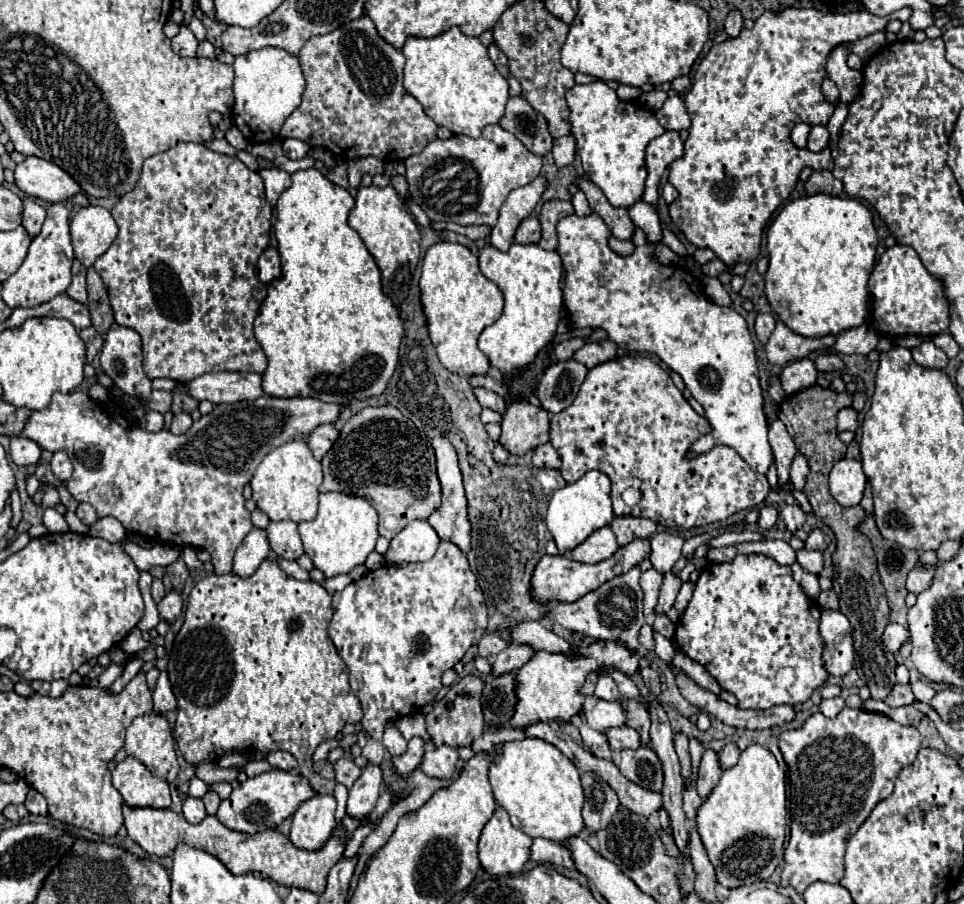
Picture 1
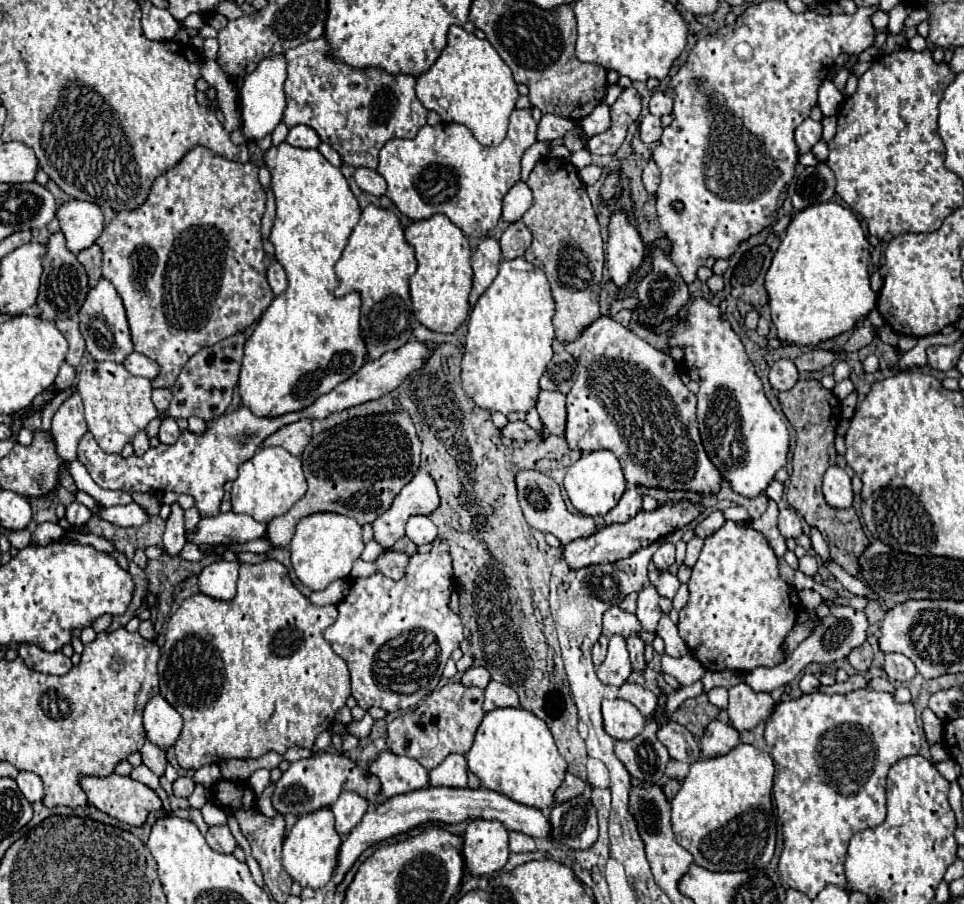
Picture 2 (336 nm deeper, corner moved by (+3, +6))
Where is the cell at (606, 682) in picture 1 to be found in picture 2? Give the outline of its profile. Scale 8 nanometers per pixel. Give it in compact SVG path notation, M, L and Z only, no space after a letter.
M612 636L608 644L608 654L604 662L596 668L598 678L610 686L622 686L632 674L630 658L626 650L626 640L622 636Z

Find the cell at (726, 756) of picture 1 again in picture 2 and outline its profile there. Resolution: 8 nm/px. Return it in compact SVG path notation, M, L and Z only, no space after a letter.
M746 682L732 686L728 692L730 692L728 716L730 724L738 732L756 728L756 724L766 720L774 710L774 700L770 698L770 694L752 692L750 686L746 686Z

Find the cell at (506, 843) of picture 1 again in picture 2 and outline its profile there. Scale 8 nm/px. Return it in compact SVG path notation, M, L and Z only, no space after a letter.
M472 820L464 832L462 854L466 868L474 876L484 876L502 870L510 856L506 826L494 820Z

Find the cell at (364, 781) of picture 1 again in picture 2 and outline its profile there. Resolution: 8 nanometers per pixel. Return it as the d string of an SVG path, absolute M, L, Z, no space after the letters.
M342 792L340 798L330 806L334 816L336 816L336 830L338 834L348 834L366 814L368 810L368 800L354 792Z

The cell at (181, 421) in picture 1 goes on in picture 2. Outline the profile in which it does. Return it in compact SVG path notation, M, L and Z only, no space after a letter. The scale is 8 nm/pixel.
M164 418L162 426L160 426L160 434L158 434L160 442L162 444L174 444L178 440L178 436L180 436L180 428L176 424L176 418Z

